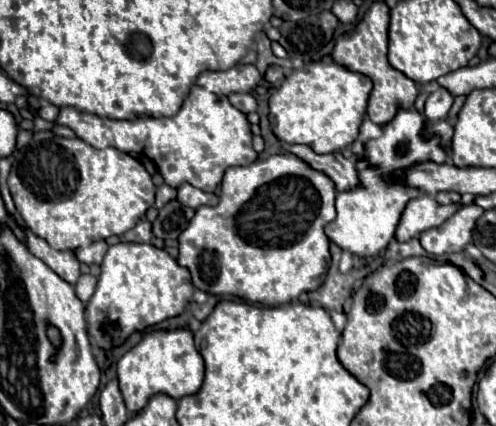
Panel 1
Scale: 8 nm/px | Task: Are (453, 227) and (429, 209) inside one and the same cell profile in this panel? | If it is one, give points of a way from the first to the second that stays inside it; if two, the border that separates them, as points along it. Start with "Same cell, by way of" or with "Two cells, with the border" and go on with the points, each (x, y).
Two cells, with the border (419, 237), (422, 232), (438, 228), (438, 226), (444, 224), (449, 217), (453, 216), (453, 213), (457, 212), (457, 209), (461, 208), (461, 205)

